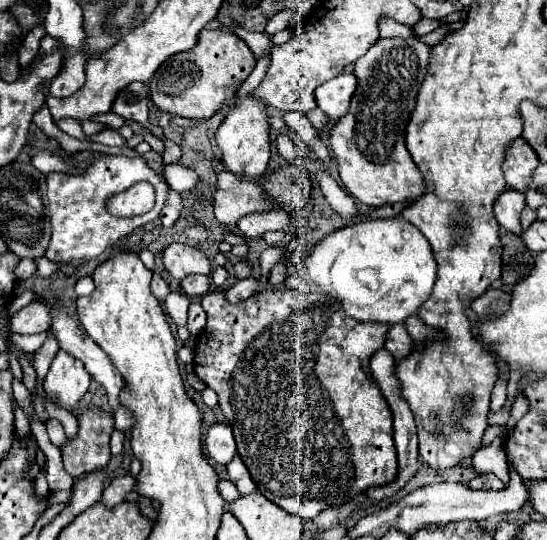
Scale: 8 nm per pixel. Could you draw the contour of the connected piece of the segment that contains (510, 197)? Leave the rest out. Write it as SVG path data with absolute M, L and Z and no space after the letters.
M506 190L496 206L494 206L494 216L498 220L498 224L502 228L506 228L512 234L522 234L522 226L520 226L520 212L524 210L526 202L524 202L524 194L518 190Z

